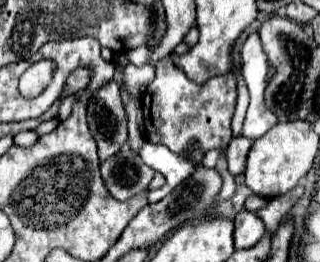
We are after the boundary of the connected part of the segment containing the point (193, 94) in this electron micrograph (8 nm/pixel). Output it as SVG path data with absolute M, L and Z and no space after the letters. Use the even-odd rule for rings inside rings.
M164 57L156 63L156 77L142 95L146 141L166 145L174 153L184 153L190 143L196 143L200 151L226 151L232 139L230 123L236 109L236 99L238 85L231 72L211 78L206 82L206 87L198 87L198 83L188 79L170 57Z

